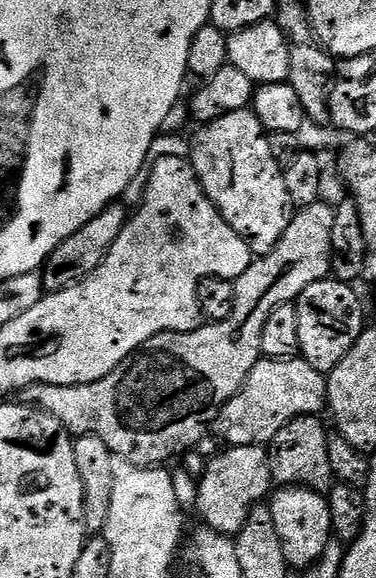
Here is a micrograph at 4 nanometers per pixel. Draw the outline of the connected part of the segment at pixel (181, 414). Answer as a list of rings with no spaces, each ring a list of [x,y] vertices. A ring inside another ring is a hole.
[[[321,199],[314,201],[309,207],[298,210],[292,216],[289,227],[285,227],[285,235],[281,235],[281,239],[273,247],[273,251],[256,256],[251,262],[249,271],[245,271],[245,275],[238,277],[235,282],[235,302],[233,303],[233,315],[229,315],[229,319],[224,321],[216,321],[214,323],[200,324],[198,329],[189,331],[188,333],[162,333],[153,339],[145,342],[140,349],[136,349],[133,355],[129,355],[120,363],[113,371],[109,371],[109,375],[105,375],[105,379],[94,381],[93,383],[85,383],[84,385],[30,385],[27,389],[20,389],[17,397],[24,405],[33,405],[35,408],[45,411],[49,415],[53,415],[59,420],[67,432],[75,437],[83,437],[87,433],[97,435],[97,439],[102,439],[105,447],[109,447],[109,451],[117,457],[123,457],[129,463],[134,465],[150,465],[152,467],[163,467],[171,461],[175,456],[186,454],[188,451],[196,448],[195,444],[202,439],[206,433],[209,433],[209,426],[214,422],[216,411],[228,401],[233,399],[233,395],[245,383],[245,379],[249,375],[249,371],[253,371],[253,367],[261,359],[261,331],[265,327],[265,319],[269,319],[269,311],[273,311],[273,307],[278,305],[290,305],[298,302],[299,296],[305,291],[305,287],[309,287],[318,281],[328,280],[331,273],[331,244],[333,243],[333,215],[334,208],[325,204]]]

